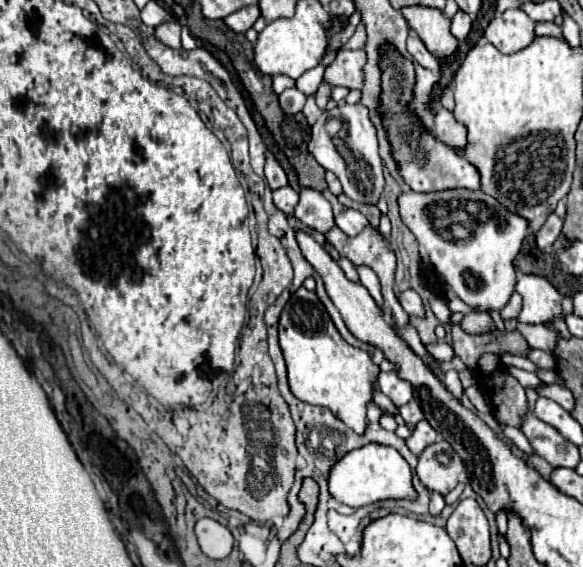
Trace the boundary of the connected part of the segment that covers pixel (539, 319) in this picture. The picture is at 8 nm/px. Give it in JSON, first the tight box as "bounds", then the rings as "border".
{"bounds":[515,273,561,323],"border":[[[519,273],[515,291],[523,297],[521,323],[543,323],[561,317],[561,293],[541,275]]]}

